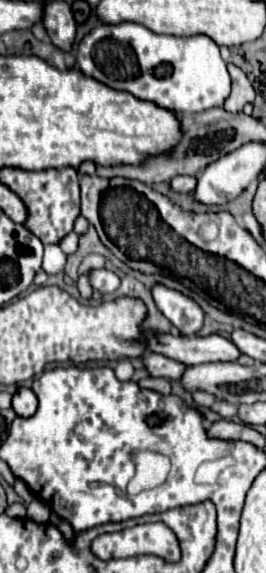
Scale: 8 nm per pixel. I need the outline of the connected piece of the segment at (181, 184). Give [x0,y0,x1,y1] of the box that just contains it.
[172,176,198,192]

